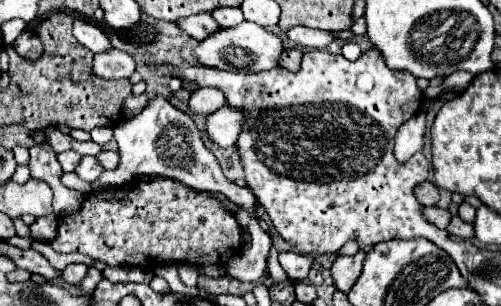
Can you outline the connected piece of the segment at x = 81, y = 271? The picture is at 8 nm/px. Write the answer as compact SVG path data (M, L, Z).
M68 264L62 270L62 280L68 282L68 284L80 284L84 274L86 274L86 270L88 270L86 264Z

